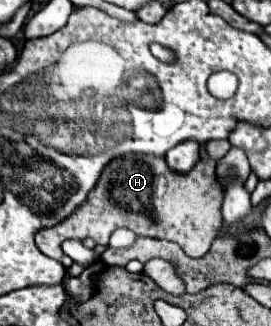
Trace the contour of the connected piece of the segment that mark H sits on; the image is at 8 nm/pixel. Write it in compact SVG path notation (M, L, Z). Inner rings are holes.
M212 140L206 142L206 150L210 160L200 160L194 166L194 172L186 176L178 176L166 168L164 158L158 160L154 156L124 156L122 160L114 160L110 168L98 180L98 188L90 192L90 200L78 214L68 216L62 224L54 228L44 228L38 232L36 246L50 258L62 262L66 266L66 254L62 250L64 240L84 240L92 238L100 246L108 246L108 238L116 228L128 228L136 236L148 238L164 238L176 242L188 256L200 258L200 248L206 250L206 224L210 228L210 216L222 214L222 186L214 172L214 162L222 158L230 150L228 140ZM158 180L166 180L166 192L158 198Z

